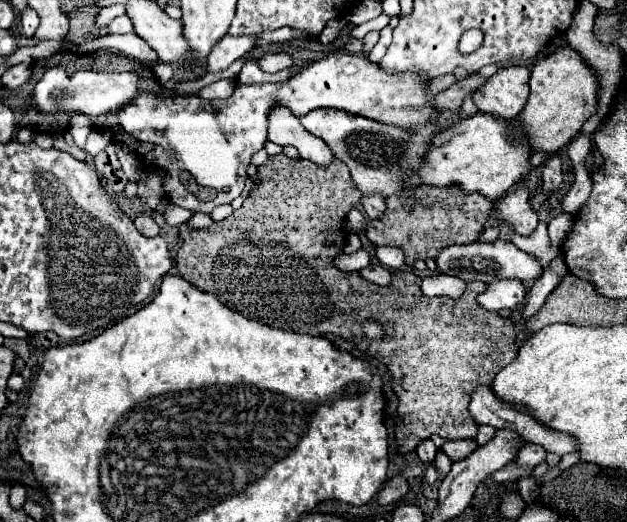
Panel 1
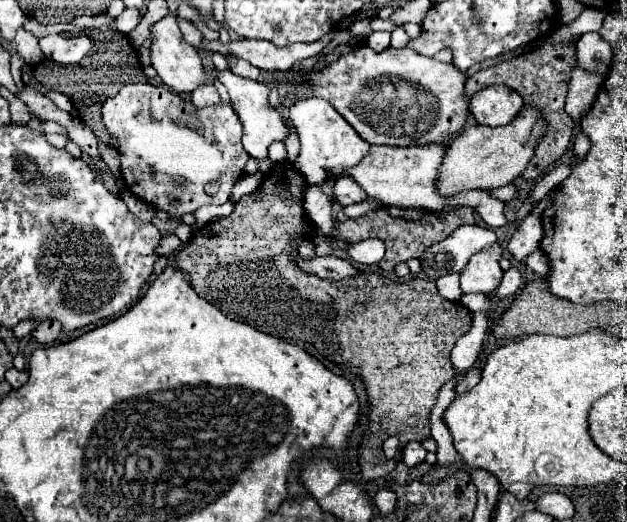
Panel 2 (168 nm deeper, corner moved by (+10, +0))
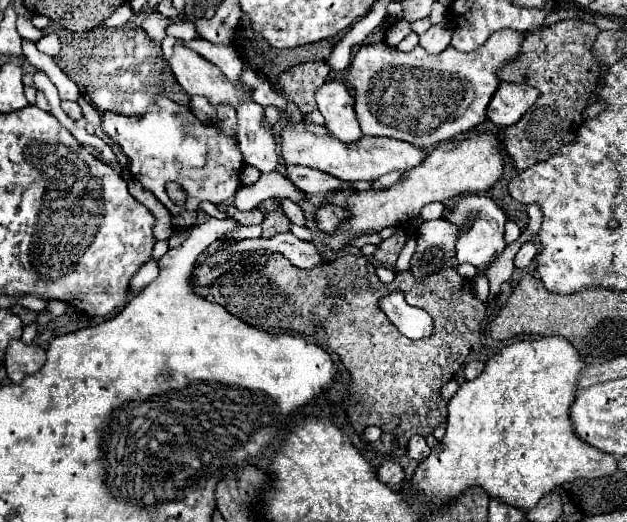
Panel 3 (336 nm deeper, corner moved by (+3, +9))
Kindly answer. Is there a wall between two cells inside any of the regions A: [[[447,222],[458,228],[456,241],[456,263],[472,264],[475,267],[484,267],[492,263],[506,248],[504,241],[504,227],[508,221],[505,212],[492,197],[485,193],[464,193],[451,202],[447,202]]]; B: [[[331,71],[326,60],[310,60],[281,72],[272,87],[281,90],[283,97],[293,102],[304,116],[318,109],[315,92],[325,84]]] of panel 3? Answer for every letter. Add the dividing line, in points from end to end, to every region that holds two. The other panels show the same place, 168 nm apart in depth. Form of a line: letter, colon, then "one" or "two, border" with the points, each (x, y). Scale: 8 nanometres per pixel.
A: one
B: one

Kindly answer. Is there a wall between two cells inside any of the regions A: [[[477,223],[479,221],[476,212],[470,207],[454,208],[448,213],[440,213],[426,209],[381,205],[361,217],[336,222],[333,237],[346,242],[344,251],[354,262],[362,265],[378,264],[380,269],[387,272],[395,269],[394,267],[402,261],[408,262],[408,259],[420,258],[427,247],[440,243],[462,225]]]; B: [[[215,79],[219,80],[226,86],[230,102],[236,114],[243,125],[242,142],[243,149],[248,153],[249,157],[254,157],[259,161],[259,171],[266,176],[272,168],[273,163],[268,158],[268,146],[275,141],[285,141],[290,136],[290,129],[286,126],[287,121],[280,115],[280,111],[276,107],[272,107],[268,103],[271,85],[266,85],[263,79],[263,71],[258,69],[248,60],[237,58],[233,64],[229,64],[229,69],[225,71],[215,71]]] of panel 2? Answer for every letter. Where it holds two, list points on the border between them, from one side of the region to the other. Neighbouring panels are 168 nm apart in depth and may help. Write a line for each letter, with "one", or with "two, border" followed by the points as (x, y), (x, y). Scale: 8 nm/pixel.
A: two, border (344, 241), (378, 238), (384, 246), (384, 254), (378, 264)
B: two, border (228, 69), (240, 76), (261, 80)

